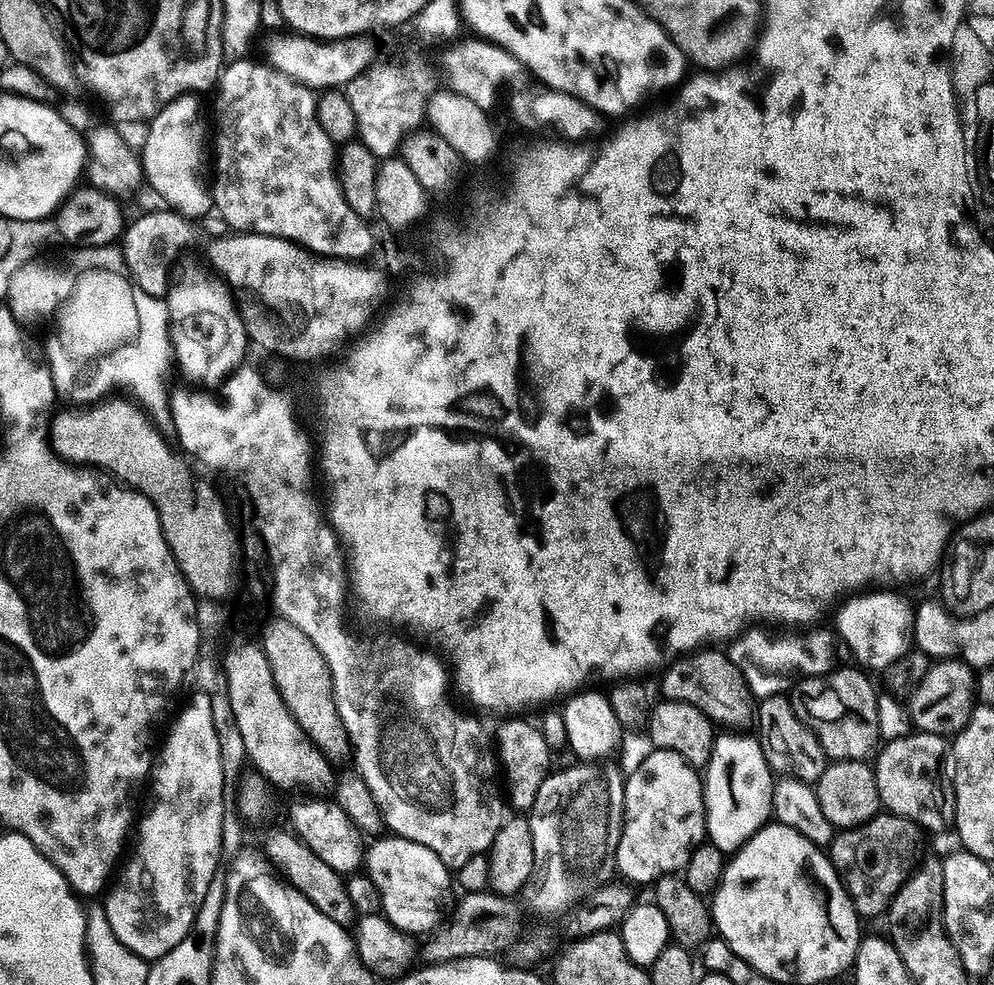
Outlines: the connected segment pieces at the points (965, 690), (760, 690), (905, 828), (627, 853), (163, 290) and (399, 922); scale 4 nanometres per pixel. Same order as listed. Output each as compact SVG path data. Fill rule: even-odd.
M940 658L935 661L929 667L928 673L922 677L922 679L917 682L916 686L912 688L910 692L910 699L912 698L912 701L907 702L906 704L906 712L907 715L911 717L911 723L915 725L919 731L922 732L929 732L930 734L938 734L939 736L945 737L945 738L952 738L955 737L957 732L960 732L965 728L965 726L970 722L970 718L972 717L972 709L977 707L978 701L976 699L976 682L978 679L977 673L974 671L974 669L971 668L970 665L964 663L963 660L959 658L953 658L953 660L948 660L949 658Z
M753 626L731 641L726 651L730 662L734 662L734 666L738 666L738 670L746 678L748 689L752 691L753 697L779 696L795 688L799 680L805 680L808 676L824 676L833 671L837 663L835 662L837 641L834 639L833 629L824 627L817 627L807 634L771 636L768 633L771 631Z
M889 811L876 815L873 820L856 828L835 833L830 845L830 859L861 917L887 913L896 891L907 882L921 859L920 835L920 825Z
M657 748L624 782L624 829L616 847L616 872L633 885L651 885L659 876L683 873L690 854L706 840L704 781L674 750Z
M161 210L143 213L125 227L122 233L124 260L132 267L131 279L135 280L139 288L146 290L146 294L157 298L167 297L170 287L168 271L180 251L191 242L192 224L189 217L181 216L178 212Z
M391 834L373 839L366 848L366 874L378 890L382 914L395 928L409 934L428 934L440 924L440 911L444 908L448 887L453 887L454 880L448 865L430 850L430 846Z

